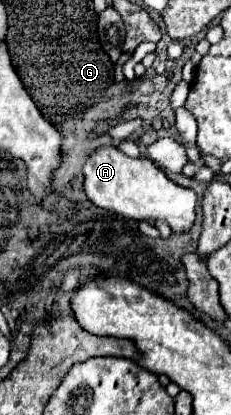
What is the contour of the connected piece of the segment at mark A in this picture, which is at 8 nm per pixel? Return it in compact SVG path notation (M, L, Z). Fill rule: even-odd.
M101 145L83 165L83 189L87 199L127 219L165 219L175 233L185 233L195 223L197 195L193 189L175 185L147 157L129 157L113 145Z

